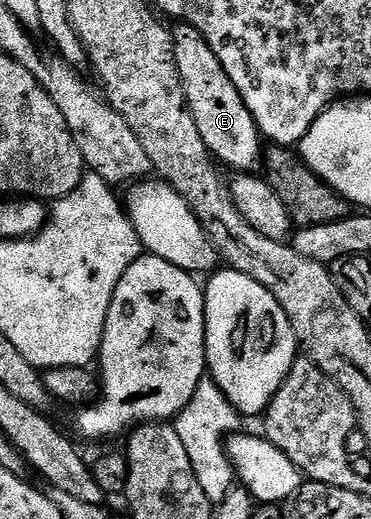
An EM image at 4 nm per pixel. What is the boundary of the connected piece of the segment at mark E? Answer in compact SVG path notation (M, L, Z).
M176 24L171 27L171 32L188 110L194 116L194 124L198 124L206 148L217 163L225 162L232 172L255 171L262 158L262 135L250 108L246 108L238 88L234 88L234 80L226 76L226 68L222 68L218 56L214 56L198 28Z

